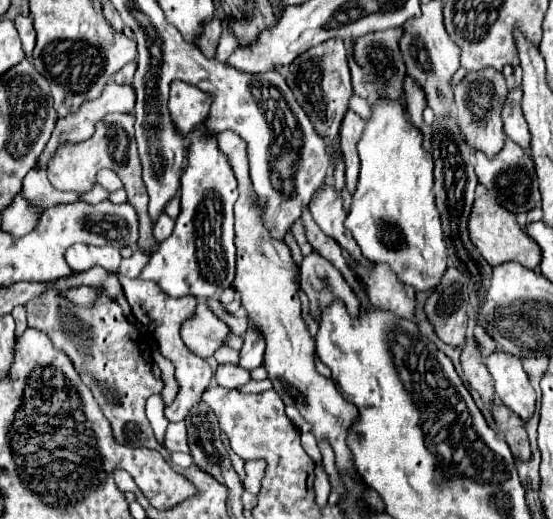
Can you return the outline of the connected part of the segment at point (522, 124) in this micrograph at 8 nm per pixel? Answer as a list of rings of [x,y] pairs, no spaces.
[[[511,89],[507,95],[507,101],[503,105],[503,125],[505,125],[505,133],[509,139],[513,139],[521,149],[529,151],[529,143],[531,143],[531,133],[527,127],[527,121],[523,117],[521,111],[521,89]]]

